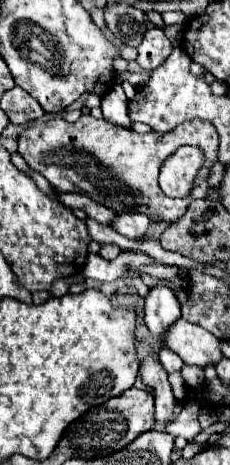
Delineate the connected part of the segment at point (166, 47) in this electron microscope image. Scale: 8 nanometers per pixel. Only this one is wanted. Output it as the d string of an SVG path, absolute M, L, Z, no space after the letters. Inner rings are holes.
M152 27L146 31L142 43L138 45L138 65L144 71L154 71L162 65L172 51L172 45L160 27Z

